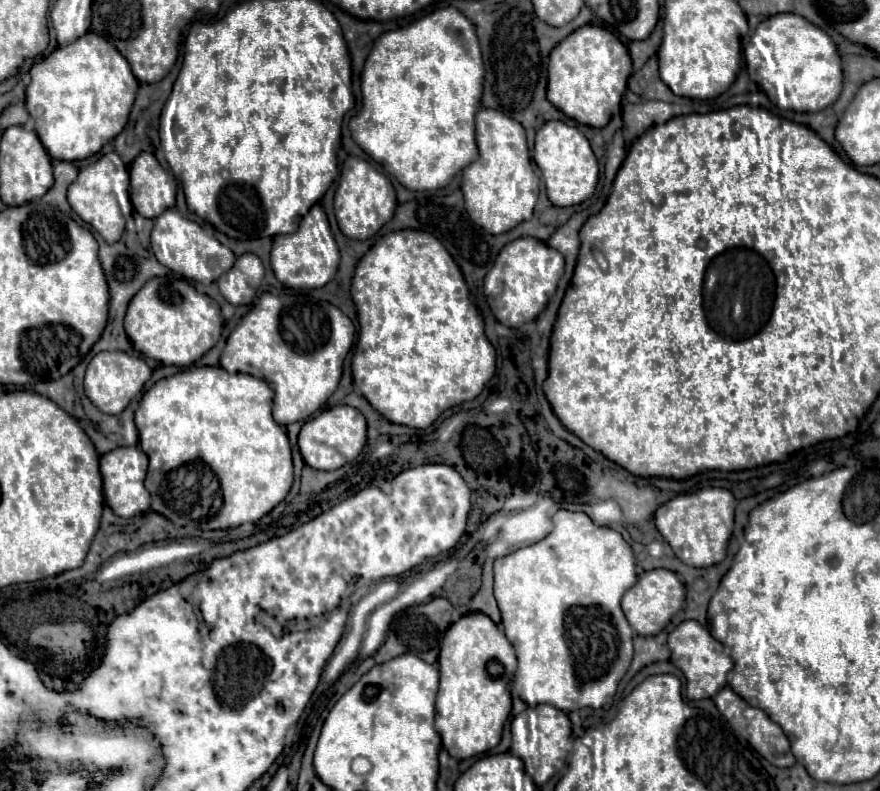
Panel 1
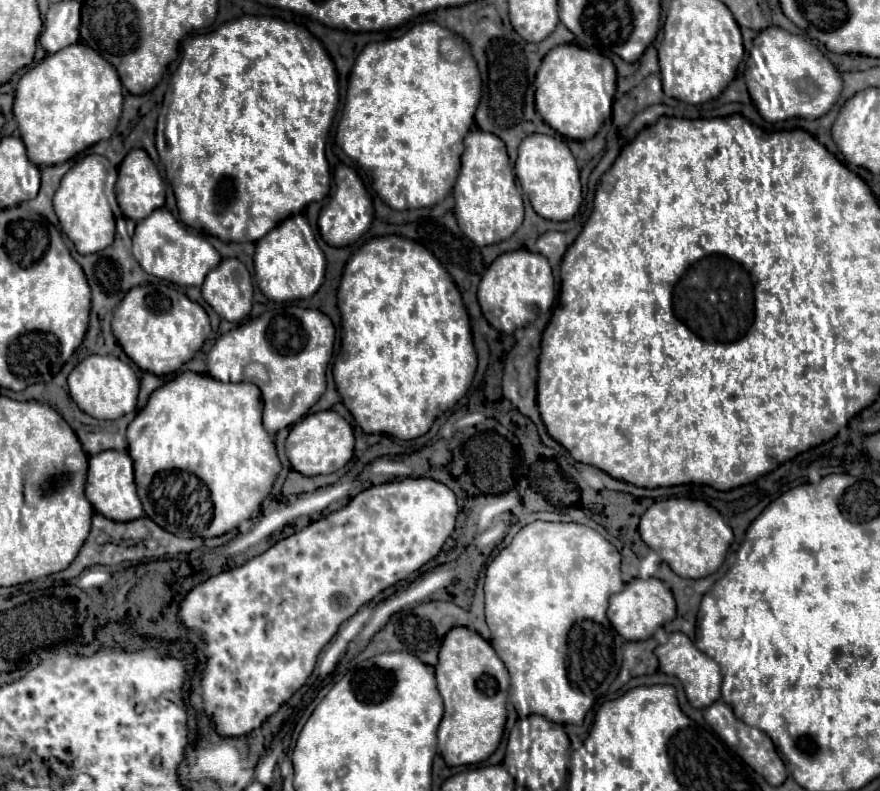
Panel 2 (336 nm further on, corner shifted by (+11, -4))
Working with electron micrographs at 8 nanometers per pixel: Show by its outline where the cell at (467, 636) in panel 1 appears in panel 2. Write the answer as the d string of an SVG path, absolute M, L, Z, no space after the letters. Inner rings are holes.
M458 626L442 642L436 680L444 700L444 718L438 728L438 750L444 762L448 766L466 766L486 760L498 748L506 722L510 676L504 662L478 632Z

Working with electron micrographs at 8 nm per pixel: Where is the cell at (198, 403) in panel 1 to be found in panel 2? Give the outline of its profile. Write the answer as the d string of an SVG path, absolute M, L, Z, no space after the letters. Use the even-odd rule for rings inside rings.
M198 372L178 373L170 382L166 382L164 386L160 386L158 390L152 392L148 404L130 422L128 434L126 434L128 452L130 452L132 460L134 460L134 476L136 476L138 498L140 498L148 518L152 518L166 532L172 532L172 534L182 536L182 538L192 538L194 534L200 536L200 538L212 538L212 536L220 536L220 534L226 534L230 530L236 530L242 520L248 520L258 510L262 500L270 494L272 484L274 484L274 480L276 480L276 476L280 472L280 460L278 460L278 454L276 454L274 438L262 426L262 400L260 400L260 396L262 396L262 392L260 392L260 388L256 384L250 384L250 382L224 384L220 380L210 378L208 374Z

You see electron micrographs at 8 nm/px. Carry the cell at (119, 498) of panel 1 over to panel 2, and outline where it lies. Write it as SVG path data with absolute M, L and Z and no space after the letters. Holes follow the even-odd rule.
M104 450L96 456L90 456L90 470L86 480L86 496L92 502L94 510L116 522L130 522L134 518L142 518L144 510L140 498L136 494L134 484L134 462L126 452Z

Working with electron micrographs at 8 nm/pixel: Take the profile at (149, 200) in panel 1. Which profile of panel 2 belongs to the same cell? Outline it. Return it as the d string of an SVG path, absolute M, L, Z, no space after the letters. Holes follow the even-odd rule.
M130 150L118 168L116 198L126 218L142 220L164 206L164 182L144 150Z

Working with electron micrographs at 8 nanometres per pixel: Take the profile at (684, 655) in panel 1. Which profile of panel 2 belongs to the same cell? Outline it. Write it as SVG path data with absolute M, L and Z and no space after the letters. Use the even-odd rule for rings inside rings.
M674 632L670 634L666 644L660 644L654 654L660 660L660 670L664 674L672 674L676 678L680 678L680 682L684 684L688 702L694 708L706 708L712 702L716 702L720 698L720 686L722 686L722 674L720 674L720 666L716 660L712 660L710 656L706 656L704 652L700 652L694 642L682 634L682 632Z

